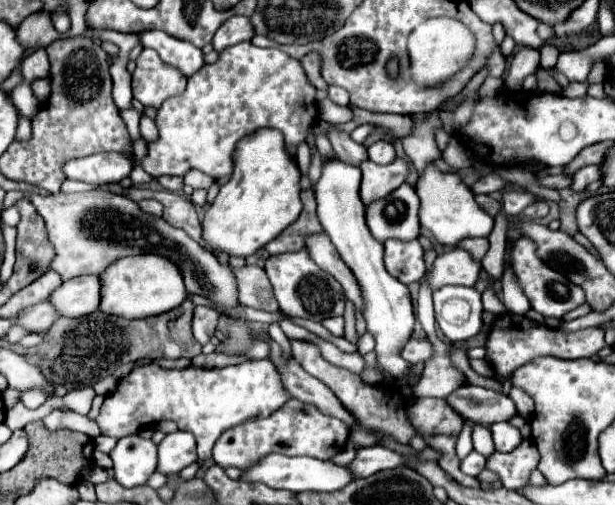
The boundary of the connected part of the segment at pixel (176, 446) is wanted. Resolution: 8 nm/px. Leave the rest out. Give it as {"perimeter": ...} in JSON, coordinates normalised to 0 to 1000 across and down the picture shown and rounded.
{"perimeter":[[[280,855],[257,879],[257,923],[260,939],[286,939],[306,919],[319,915],[319,875],[309,855]]]}

